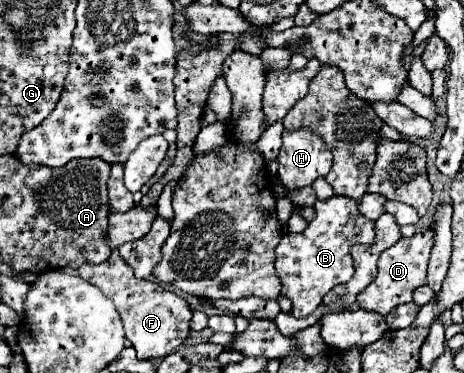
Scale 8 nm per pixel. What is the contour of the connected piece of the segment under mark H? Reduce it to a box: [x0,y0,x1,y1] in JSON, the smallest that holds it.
[278,128,332,188]

